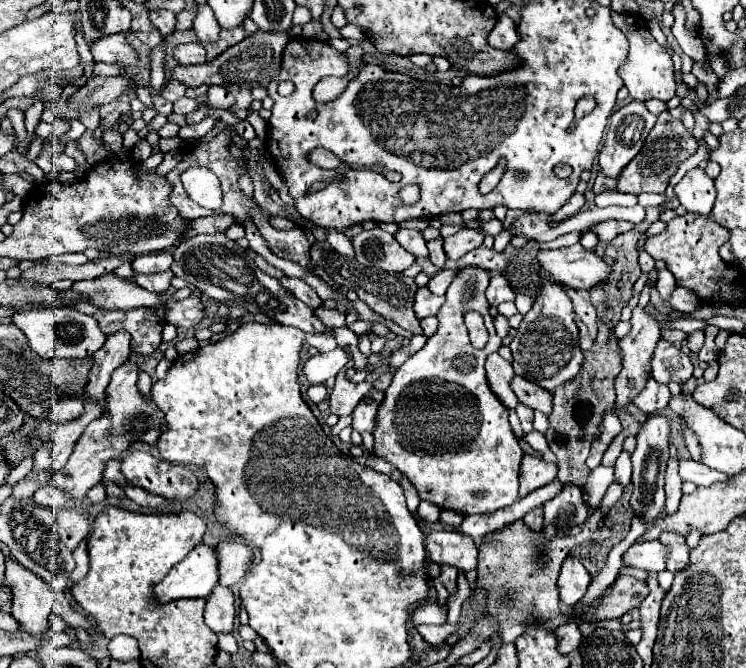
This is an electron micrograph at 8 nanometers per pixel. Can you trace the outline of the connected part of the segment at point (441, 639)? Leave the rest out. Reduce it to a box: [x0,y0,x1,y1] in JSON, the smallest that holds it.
[417,623,458,646]

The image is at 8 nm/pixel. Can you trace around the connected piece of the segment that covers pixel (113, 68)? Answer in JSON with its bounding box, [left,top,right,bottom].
[94,63,122,75]

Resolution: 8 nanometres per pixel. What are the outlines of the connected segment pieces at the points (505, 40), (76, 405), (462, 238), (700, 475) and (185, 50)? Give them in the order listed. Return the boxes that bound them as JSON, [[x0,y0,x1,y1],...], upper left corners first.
[[488,15,518,51],[50,397,84,423],[444,229,484,259],[680,459,730,485],[174,43,206,65]]

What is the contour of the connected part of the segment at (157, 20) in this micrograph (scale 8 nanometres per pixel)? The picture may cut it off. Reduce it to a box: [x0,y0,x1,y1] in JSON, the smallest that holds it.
[150,9,176,37]

